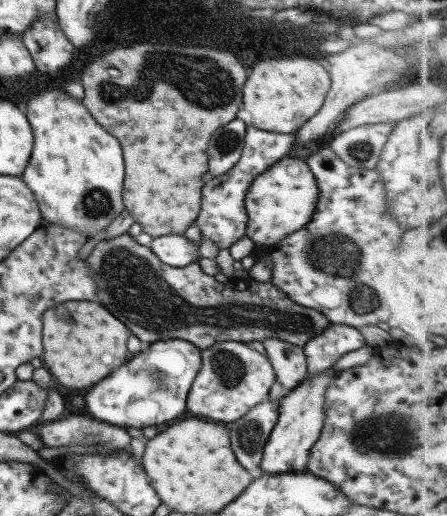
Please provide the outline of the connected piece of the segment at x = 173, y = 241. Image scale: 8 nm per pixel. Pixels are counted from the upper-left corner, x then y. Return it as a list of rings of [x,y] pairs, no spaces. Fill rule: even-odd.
[[[166,234],[153,238],[149,249],[160,262],[174,268],[182,268],[197,260],[197,247],[183,234]]]

